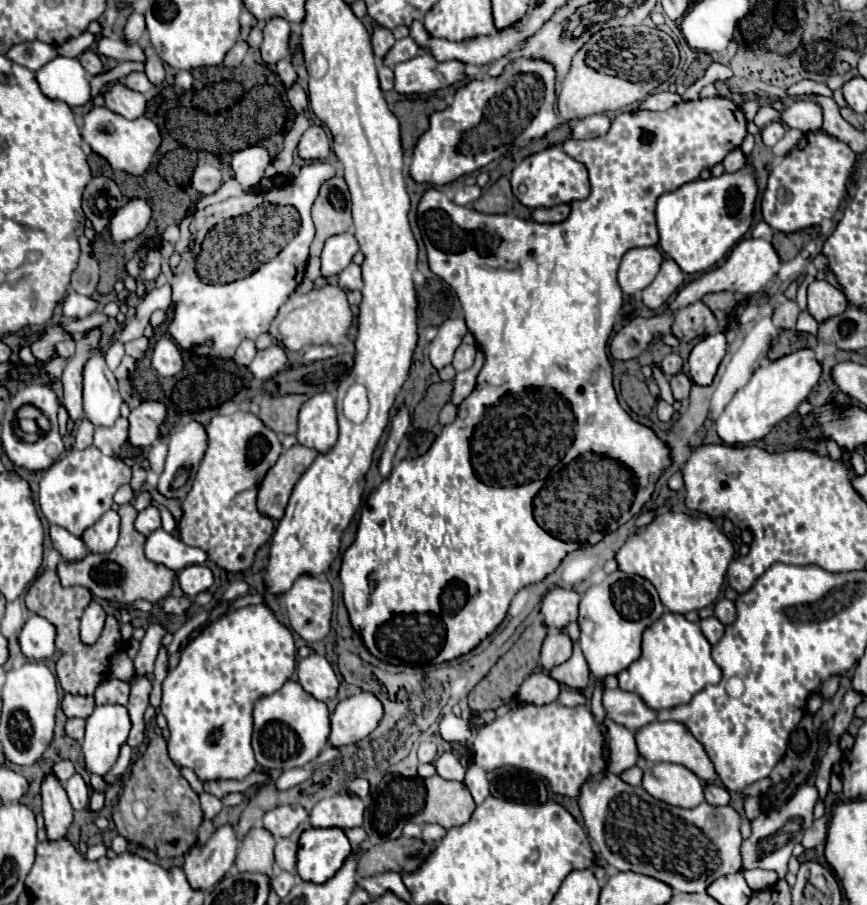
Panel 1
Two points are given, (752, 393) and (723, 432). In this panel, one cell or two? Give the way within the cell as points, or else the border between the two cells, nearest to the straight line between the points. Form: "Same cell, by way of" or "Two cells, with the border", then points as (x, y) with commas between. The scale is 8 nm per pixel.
Same cell, by way of (725, 431)

